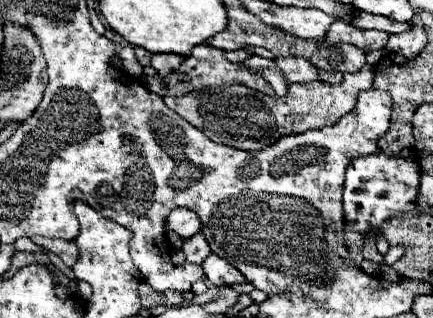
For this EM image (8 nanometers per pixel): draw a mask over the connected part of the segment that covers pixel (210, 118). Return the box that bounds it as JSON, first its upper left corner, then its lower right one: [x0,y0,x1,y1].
[164,65,374,153]

